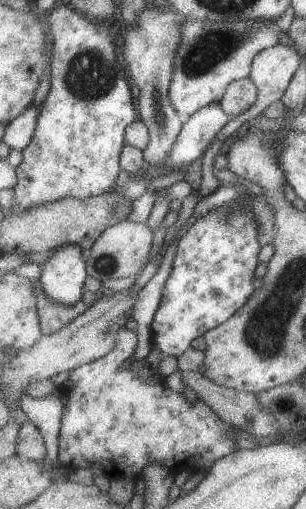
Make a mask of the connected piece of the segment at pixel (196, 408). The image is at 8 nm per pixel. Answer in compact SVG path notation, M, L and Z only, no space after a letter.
M125 327L117 336L119 338L115 342L115 348L107 356L69 371L68 379L73 382L73 387L66 393L69 400L65 404L58 436L60 462L69 471L89 468L94 477L105 474L110 480L125 478L133 481L143 478L143 472L149 464L161 464L167 466L175 476L181 470L193 471L200 468L207 472L218 460L237 450L233 432L237 432L239 428L225 424L225 420L221 420L211 406L201 402L199 396L195 404L189 404L185 394L171 390L165 380L151 384L147 378L143 378L139 372L140 361L133 360L137 350L137 332Z

